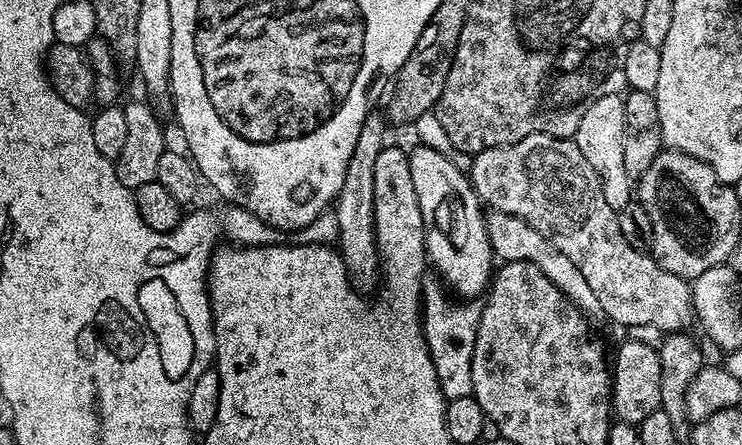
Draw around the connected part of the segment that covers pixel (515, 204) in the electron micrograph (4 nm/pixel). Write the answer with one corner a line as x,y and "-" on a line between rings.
539,132
538,134
530,134
513,144
487,148
472,156
470,179
472,189
476,191
477,196
485,205
490,204
488,206
497,212
514,214
518,218
530,222
530,226
534,226
534,230
538,230
538,234
542,234
542,238
554,242
554,246
558,246
558,250
562,250
562,254
566,254
566,258
570,258
570,262
574,262
574,266
578,266
578,270
582,270
582,278
586,278
590,290
594,290
594,295
598,298
601,313
605,317
608,315
614,323
621,324
621,329
627,330
634,326
658,326
658,330
662,330
666,334
691,329
691,324
694,324
692,284
683,280
678,274
670,274
666,270
662,270
660,263
652,259
647,251
630,246
630,242
626,242
626,238
622,238
622,229
618,227
618,218
616,217
617,212
606,202
606,198
602,194
602,182
598,178
598,174
594,174
594,166
590,166
590,162
586,162
586,158
582,158
582,150
578,150
575,139

